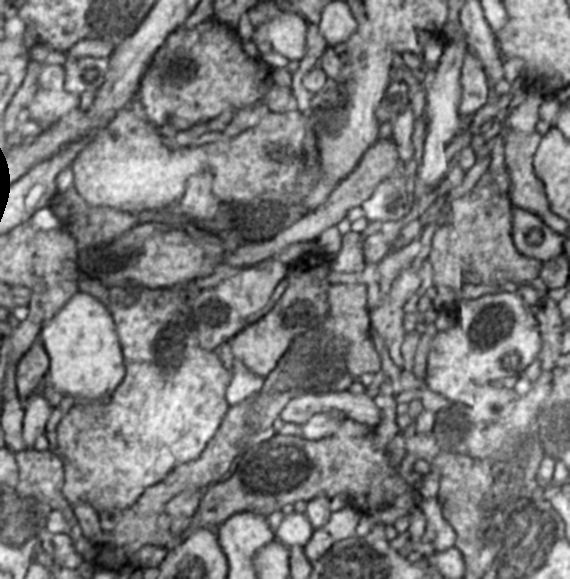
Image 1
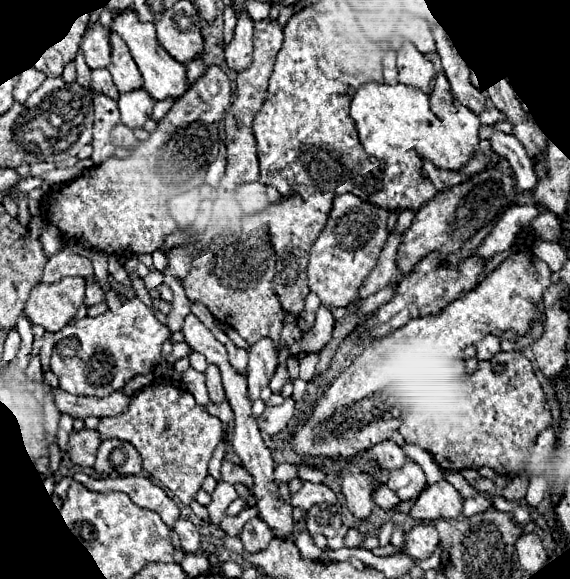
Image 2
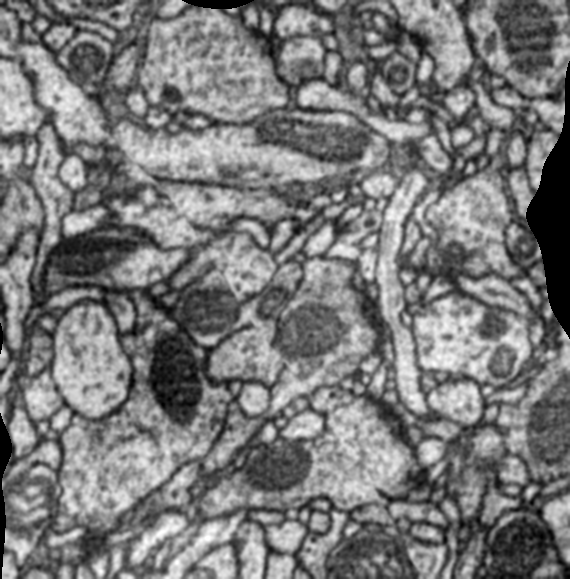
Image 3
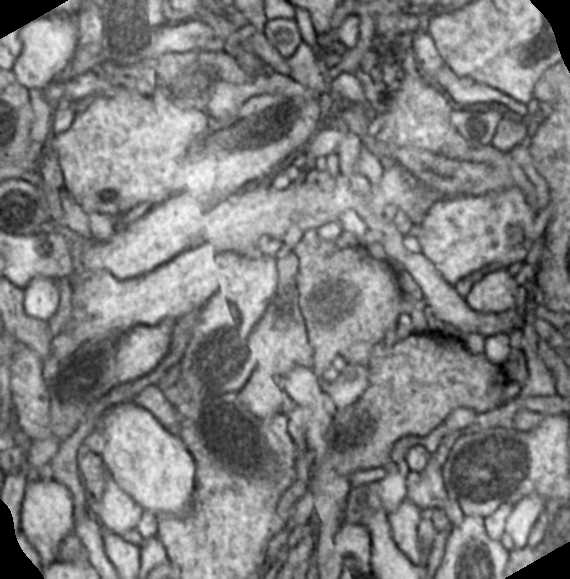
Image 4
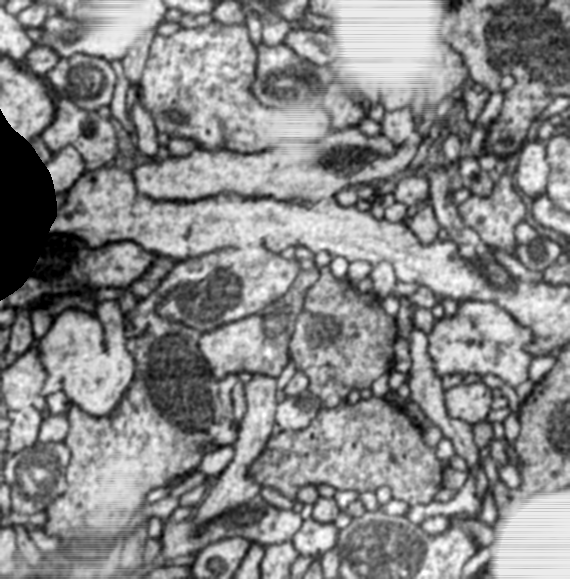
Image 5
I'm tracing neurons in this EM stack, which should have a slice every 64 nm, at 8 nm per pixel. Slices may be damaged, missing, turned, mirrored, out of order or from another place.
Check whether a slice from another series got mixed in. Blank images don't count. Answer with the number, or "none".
none

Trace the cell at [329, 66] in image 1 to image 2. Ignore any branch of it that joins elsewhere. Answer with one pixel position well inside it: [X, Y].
[387, 500]

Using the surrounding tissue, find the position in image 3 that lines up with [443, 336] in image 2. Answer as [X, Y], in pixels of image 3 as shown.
[192, 152]

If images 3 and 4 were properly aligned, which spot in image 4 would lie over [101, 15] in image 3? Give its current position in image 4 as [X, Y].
[4, 160]

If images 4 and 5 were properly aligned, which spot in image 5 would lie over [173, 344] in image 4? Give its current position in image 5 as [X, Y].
[152, 275]

